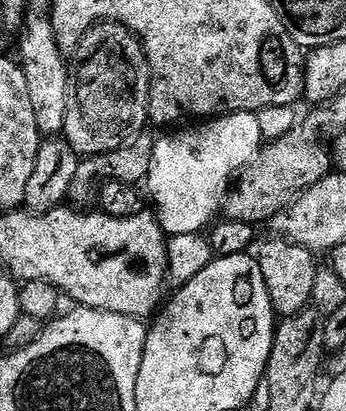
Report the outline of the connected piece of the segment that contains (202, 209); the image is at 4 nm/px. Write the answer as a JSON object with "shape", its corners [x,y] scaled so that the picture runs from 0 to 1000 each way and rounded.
{"shape":[[[650,275],[587,299],[566,299],[558,314],[497,324],[448,345],[439,358],[439,394],[422,433],[422,453],[439,467],[439,489],[462,506],[457,535],[486,577],[590,567],[627,535],[624,516],[650,506],[659,472],[694,418],[740,384],[757,360],[763,331],[746,309],[740,275]]]}

